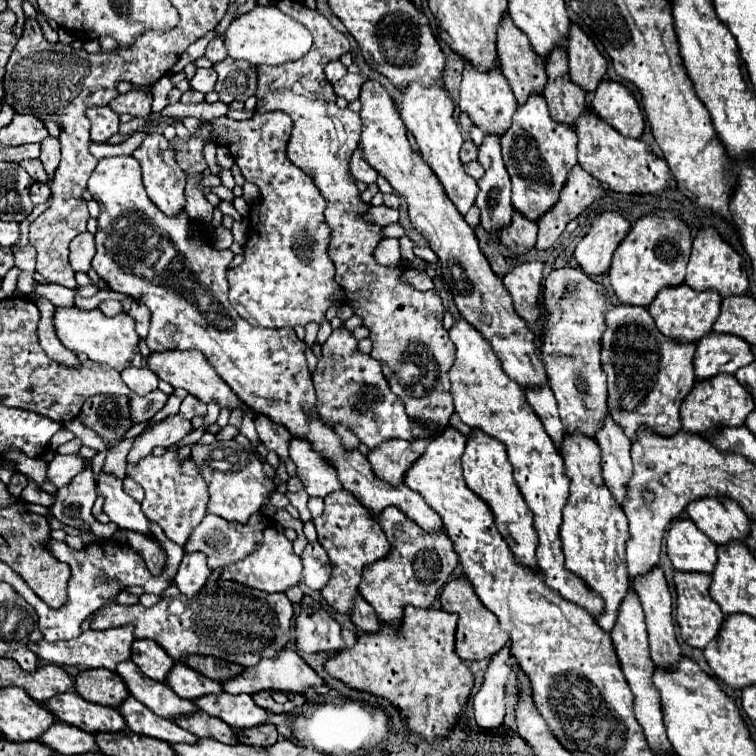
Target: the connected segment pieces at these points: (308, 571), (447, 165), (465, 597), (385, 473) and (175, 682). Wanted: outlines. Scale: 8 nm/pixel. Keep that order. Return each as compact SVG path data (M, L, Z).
M320 542L306 546L306 550L302 554L302 562L304 562L304 572L302 572L304 584L312 590L320 590L328 582L330 570L332 570L328 554L320 546Z
M412 84L400 100L400 118L404 120L406 128L414 134L424 162L434 170L434 174L442 182L448 198L454 202L458 212L466 214L476 200L478 184L474 178L470 178L464 172L464 166L458 158L458 152L460 152L460 146L464 140L462 140L460 128L452 114L454 114L454 104L452 104L448 92L440 84L434 84L428 88L422 84Z
M454 578L450 580L442 594L440 594L440 602L442 602L442 608L446 612L454 612L458 614L458 630L456 630L456 654L466 660L466 662L472 662L472 660L486 660L486 658L492 658L496 652L500 652L510 636L508 632L500 630L498 626L498 618L480 602L480 598L476 596L472 584L468 578Z
M398 438L382 442L382 446L376 446L374 450L368 452L372 472L384 482L390 482L392 486L402 484L404 472L416 462L416 458L418 454L410 448L410 442Z
M176 662L170 670L170 676L166 676L166 684L172 686L172 690L186 700L194 700L206 694L220 694L222 686L196 670L190 670L186 664Z

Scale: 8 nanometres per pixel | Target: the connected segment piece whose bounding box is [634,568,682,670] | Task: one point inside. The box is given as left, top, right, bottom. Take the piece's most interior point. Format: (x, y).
(652, 590)

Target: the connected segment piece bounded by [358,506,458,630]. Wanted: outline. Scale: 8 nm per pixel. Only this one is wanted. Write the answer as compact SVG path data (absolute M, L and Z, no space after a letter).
M394 506L386 508L376 520L390 540L392 552L386 558L364 568L358 590L362 598L376 610L378 620L398 630L404 606L412 604L416 608L428 608L434 602L434 598L458 566L458 554L454 552L452 540L446 534L428 534L420 530L420 526L410 522Z

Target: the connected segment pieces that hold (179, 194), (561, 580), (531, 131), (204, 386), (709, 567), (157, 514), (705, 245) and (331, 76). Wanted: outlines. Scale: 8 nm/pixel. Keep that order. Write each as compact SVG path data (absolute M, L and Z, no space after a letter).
M148 132L142 146L132 154L140 166L144 176L144 188L148 198L166 214L166 216L178 216L184 212L186 198L184 198L184 186L186 186L186 174L180 170L180 166L174 160L174 152L170 150L168 140L160 132Z
M458 320L450 330L450 340L456 346L456 360L448 370L448 378L452 384L450 394L454 398L456 412L464 424L486 432L506 446L508 460L514 466L514 480L528 508L534 512L534 526L540 538L536 558L542 568L542 580L562 598L586 608L592 616L600 614L604 610L602 598L592 590L586 590L586 584L576 574L566 572L564 568L564 554L560 544L562 510L568 498L568 476L564 472L564 458L560 456L540 418L528 404L526 392L504 374L500 360L496 358L492 346L482 338L482 334L478 334L478 330L466 320Z
M532 94L528 102L516 108L512 126L500 138L502 158L512 180L512 206L530 222L538 222L554 202L566 184L568 172L576 160L576 132L568 124L558 124L550 118L548 106L540 94Z
M184 350L184 352L152 352L146 364L160 380L170 382L174 388L184 388L188 394L192 394L194 398L198 398L200 402L208 404L208 402L218 402L220 408L240 408L246 410L246 404L232 392L232 388L212 370L210 362L206 362L206 356L198 350Z
M676 520L666 536L668 556L680 572L712 574L716 566L716 544L702 534L694 522Z
M168 450L164 456L146 456L136 466L128 466L126 474L136 480L144 488L142 512L150 522L156 522L164 534L184 546L194 526L202 522L206 516L206 502L208 502L208 486L202 480L198 466L188 458L184 464L178 462L178 450Z
M712 228L700 230L694 238L692 256L690 256L688 272L686 272L686 284L692 290L714 290L720 294L720 298L748 294L748 276L742 270L742 258Z
M330 62L326 68L324 68L324 74L326 74L326 80L330 82L330 84L334 84L334 82L338 82L344 74L346 74L348 70L346 70L346 66L342 64L342 62Z

